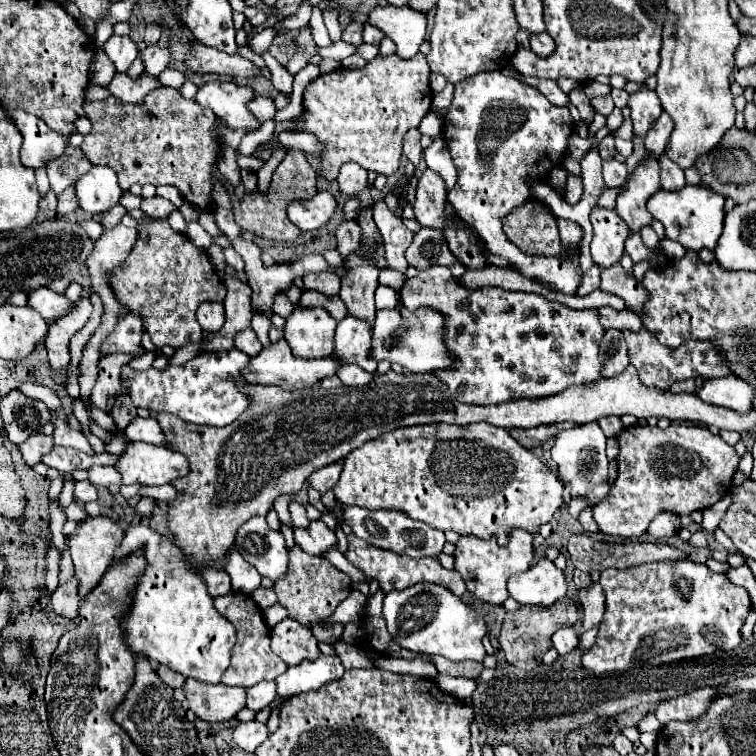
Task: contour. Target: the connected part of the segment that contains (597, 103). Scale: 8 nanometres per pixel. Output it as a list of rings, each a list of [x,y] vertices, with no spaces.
[[[608,94],[608,96],[598,96],[598,98],[594,98],[594,100],[592,100],[592,106],[596,108],[596,112],[600,112],[600,114],[604,114],[604,116],[608,116],[608,114],[614,110],[614,102],[612,102],[610,94]]]

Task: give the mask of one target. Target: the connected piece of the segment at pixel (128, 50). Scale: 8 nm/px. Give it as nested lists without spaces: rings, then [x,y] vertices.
[[[114,34],[106,40],[106,44],[102,48],[106,50],[108,58],[114,62],[114,68],[118,72],[126,72],[138,54],[138,48],[130,40],[130,36],[116,36]]]

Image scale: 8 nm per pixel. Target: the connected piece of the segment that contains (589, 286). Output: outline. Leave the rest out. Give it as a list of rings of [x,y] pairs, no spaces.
[[[592,266],[584,276],[582,276],[582,284],[578,288],[578,296],[584,296],[584,294],[590,294],[592,290],[596,290],[600,286],[600,274],[602,274],[602,268],[600,266]]]

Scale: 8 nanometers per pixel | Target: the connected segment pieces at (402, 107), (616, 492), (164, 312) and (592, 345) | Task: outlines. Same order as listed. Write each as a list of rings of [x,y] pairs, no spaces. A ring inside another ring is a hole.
[[[396,54],[388,58],[374,58],[362,70],[338,68],[330,74],[320,74],[312,80],[304,90],[304,126],[302,130],[312,132],[324,142],[324,156],[322,156],[322,176],[334,180],[338,170],[344,162],[358,162],[366,170],[376,170],[378,174],[390,176],[398,170],[400,156],[402,156],[402,140],[410,128],[416,128],[420,120],[430,112],[432,106],[432,90],[428,84],[430,66],[424,54],[416,54],[410,60],[402,60]]]
[[[670,424],[666,430],[658,426],[632,426],[624,428],[618,434],[620,456],[618,456],[618,478],[610,492],[610,496],[592,508],[594,520],[600,526],[600,532],[624,538],[638,538],[648,530],[650,520],[660,510],[672,510],[678,516],[690,514],[692,510],[702,510],[718,502],[726,490],[732,486],[732,476],[738,468],[740,456],[736,454],[734,446],[726,444],[718,434],[712,434],[704,426],[684,426],[684,424]]]
[[[154,220],[148,226],[140,224],[138,230],[140,234],[130,256],[110,278],[118,300],[144,316],[156,348],[166,344],[180,348],[188,342],[202,340],[202,328],[196,320],[198,306],[202,302],[222,302],[226,296],[226,288],[220,284],[208,254],[198,250],[184,234],[174,232],[166,220]]]
[[[430,266],[430,270],[420,272],[416,278],[408,278],[400,290],[400,298],[408,310],[424,306],[438,310],[446,318],[446,346],[450,346],[450,354],[458,358],[458,366],[454,366],[454,370],[434,370],[432,374],[438,376],[440,382],[446,382],[448,390],[462,404],[486,406],[518,398],[544,398],[560,394],[560,390],[570,386],[588,386],[604,378],[602,362],[598,360],[604,334],[598,310],[572,310],[534,292],[512,292],[498,286],[470,290],[462,286],[446,266]]]

